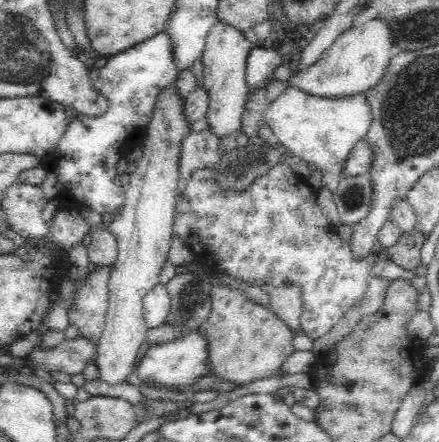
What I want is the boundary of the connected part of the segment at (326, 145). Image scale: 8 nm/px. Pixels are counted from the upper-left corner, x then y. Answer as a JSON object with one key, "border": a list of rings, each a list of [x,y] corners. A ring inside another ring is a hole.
{"border":[[[287,86],[264,113],[263,123],[272,130],[272,140],[282,146],[291,157],[314,163],[322,171],[322,182],[332,193],[343,180],[346,158],[356,142],[364,140],[371,126],[370,113],[364,93],[349,97],[312,96],[296,87]]]}

